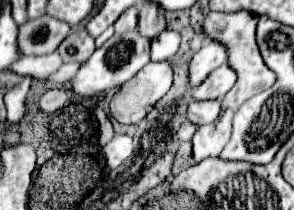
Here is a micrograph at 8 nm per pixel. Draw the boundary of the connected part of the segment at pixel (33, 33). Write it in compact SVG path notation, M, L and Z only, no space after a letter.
M40 16L20 26L20 50L24 56L28 54L50 54L58 48L60 40L64 40L70 32L70 24L64 20L56 20L54 16Z

